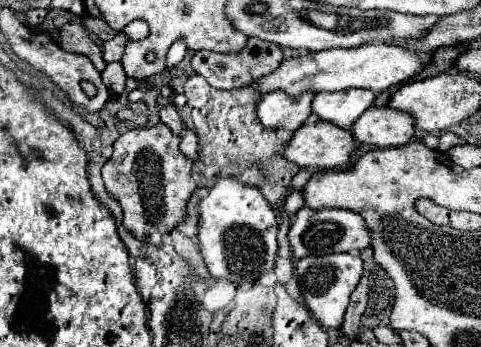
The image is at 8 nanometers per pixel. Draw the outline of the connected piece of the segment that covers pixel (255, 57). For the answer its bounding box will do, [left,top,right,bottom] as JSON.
[191,37,283,91]

